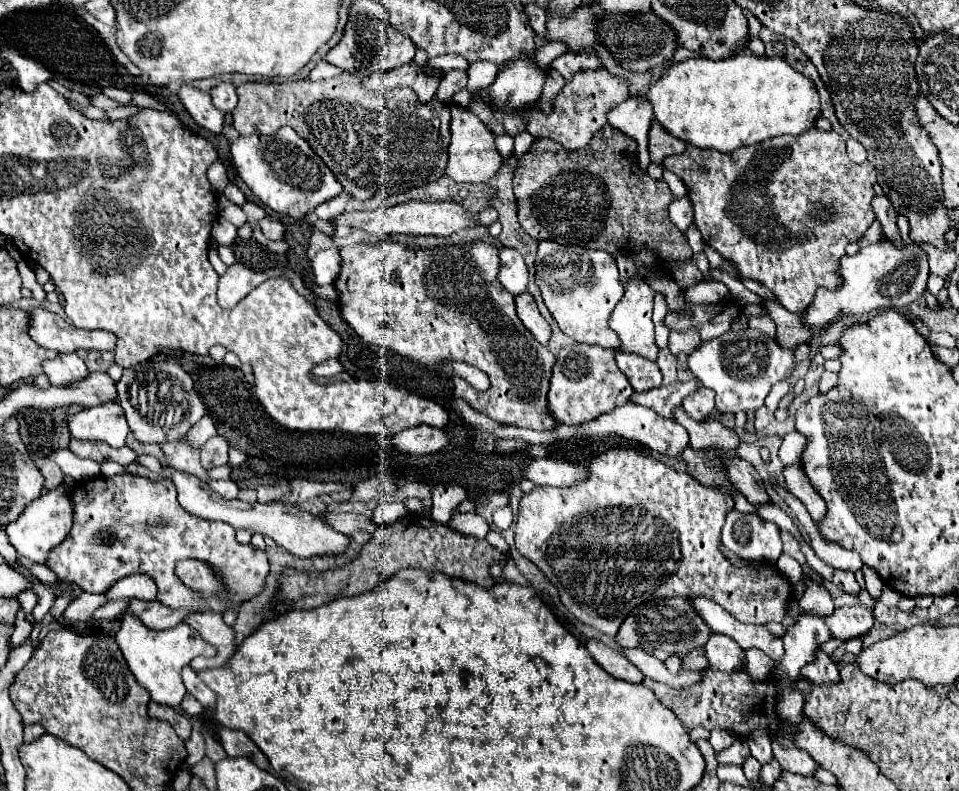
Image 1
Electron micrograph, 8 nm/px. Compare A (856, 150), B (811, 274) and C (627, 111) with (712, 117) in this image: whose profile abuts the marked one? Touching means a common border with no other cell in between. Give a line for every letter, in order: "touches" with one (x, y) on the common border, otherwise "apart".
A: apart
B: touches (749, 144)
C: touches (650, 105)

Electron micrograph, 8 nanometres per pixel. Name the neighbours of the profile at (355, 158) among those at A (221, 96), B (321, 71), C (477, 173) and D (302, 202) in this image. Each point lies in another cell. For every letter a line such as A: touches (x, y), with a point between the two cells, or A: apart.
A: touches (237, 100)
B: touches (324, 78)
C: touches (450, 137)
D: touches (308, 144)

